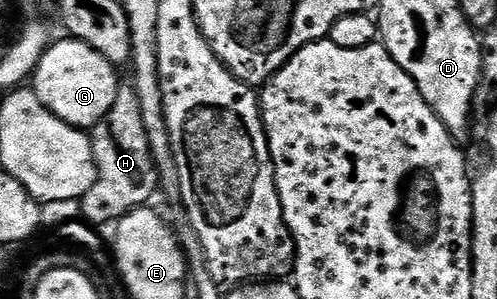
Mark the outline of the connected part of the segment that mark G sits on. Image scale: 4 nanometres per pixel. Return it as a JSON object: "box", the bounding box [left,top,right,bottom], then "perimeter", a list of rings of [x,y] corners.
{"box":[31,37,118,129],"perimeter":[[[64,37],[50,42],[31,76],[31,89],[42,105],[72,127],[92,129],[105,117],[117,96],[118,68],[83,41]]]}

